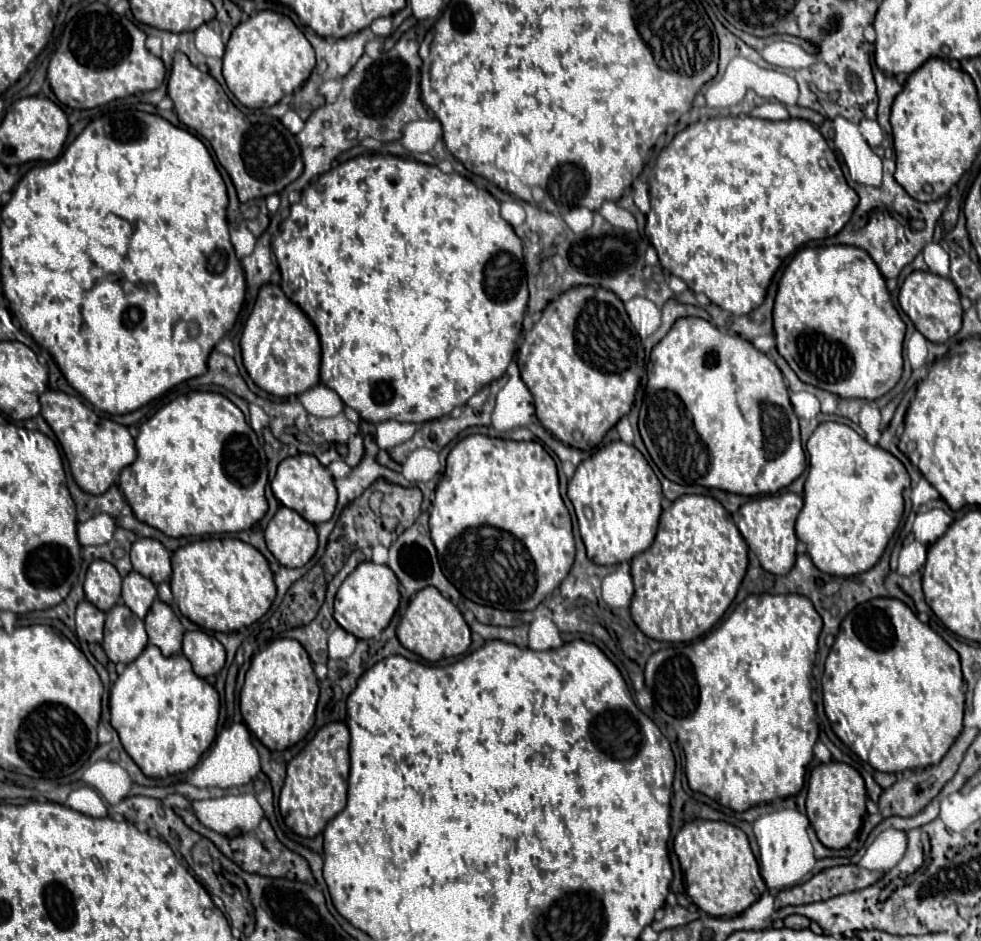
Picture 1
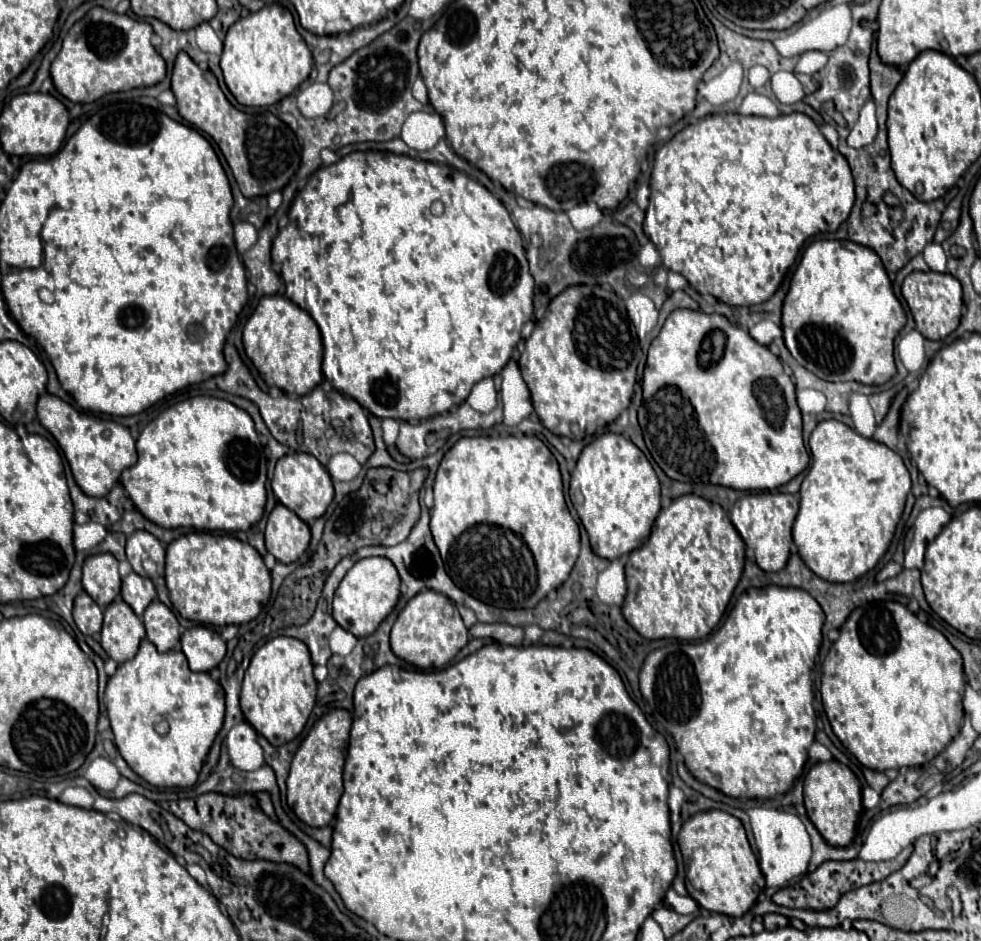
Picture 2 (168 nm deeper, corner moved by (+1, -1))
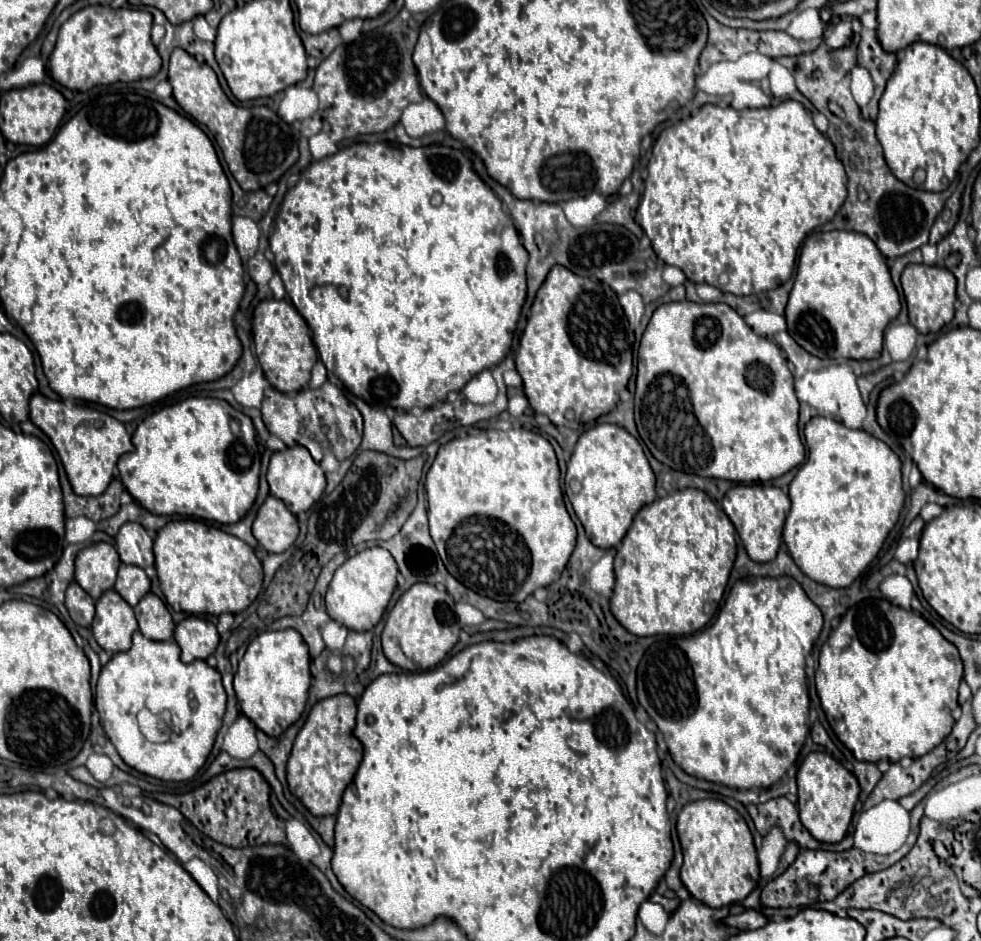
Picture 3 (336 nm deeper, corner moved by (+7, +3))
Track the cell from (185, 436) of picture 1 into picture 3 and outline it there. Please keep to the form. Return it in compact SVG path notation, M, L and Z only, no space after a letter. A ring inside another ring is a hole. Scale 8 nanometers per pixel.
M187 398L179 404L165 406L163 410L147 416L133 434L133 452L119 458L119 476L127 492L147 510L157 514L195 516L215 520L219 524L237 522L255 502L259 488L259 448L255 440L255 426L249 416L235 412L225 400ZM231 420L239 422L239 436L231 432Z

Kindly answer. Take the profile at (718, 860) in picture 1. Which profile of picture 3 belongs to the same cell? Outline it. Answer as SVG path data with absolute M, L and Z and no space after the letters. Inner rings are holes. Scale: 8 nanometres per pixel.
M695 800L677 816L677 834L683 848L681 882L699 902L721 908L741 902L759 882L759 862L753 836L743 816L723 800Z

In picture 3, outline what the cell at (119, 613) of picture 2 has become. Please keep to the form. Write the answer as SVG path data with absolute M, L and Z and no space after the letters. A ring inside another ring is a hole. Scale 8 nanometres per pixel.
M115 590L105 592L95 604L93 636L103 650L123 652L131 646L131 634L137 630L133 608L121 600Z

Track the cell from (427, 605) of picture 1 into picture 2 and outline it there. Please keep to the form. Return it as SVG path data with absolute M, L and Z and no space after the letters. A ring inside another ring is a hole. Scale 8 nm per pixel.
M423 590L421 594L413 596L397 616L391 630L391 650L401 660L425 670L443 668L467 644L467 640L469 632L455 604L435 590Z

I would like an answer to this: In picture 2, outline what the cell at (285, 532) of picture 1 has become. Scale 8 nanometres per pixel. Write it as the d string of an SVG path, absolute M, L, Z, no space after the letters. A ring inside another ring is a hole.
M277 504L275 510L269 514L267 528L265 528L265 546L279 562L291 564L303 556L311 542L309 526L295 516L283 504Z

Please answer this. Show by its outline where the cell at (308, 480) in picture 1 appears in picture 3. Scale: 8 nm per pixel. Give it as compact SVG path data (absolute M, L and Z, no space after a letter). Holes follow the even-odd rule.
M293 446L293 448L285 448L283 452L275 452L271 456L269 470L267 470L267 482L269 482L271 494L277 496L279 500L283 500L285 506L293 514L299 514L303 510L309 510L321 498L321 494L325 490L325 472L311 458L311 454L305 446Z

